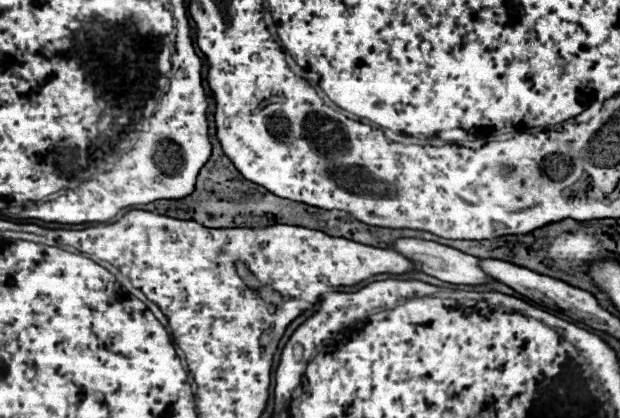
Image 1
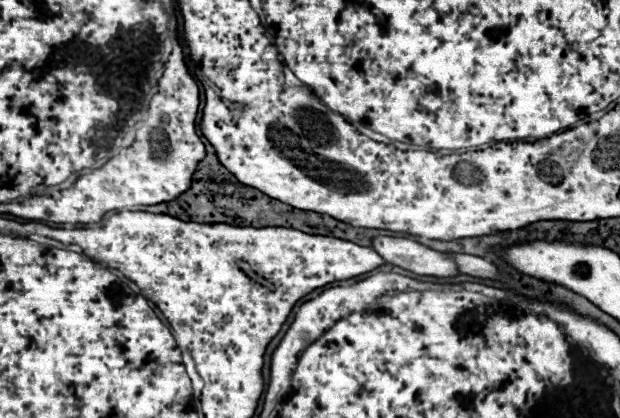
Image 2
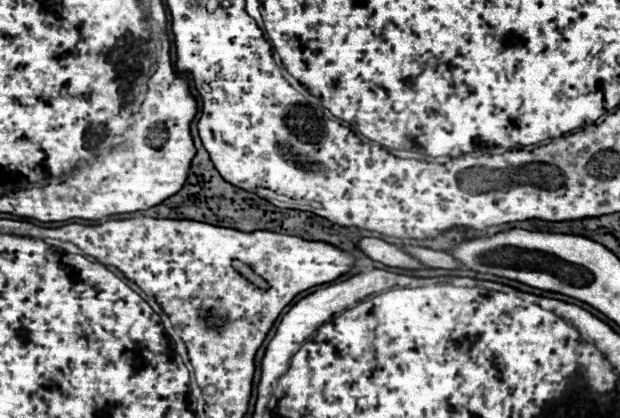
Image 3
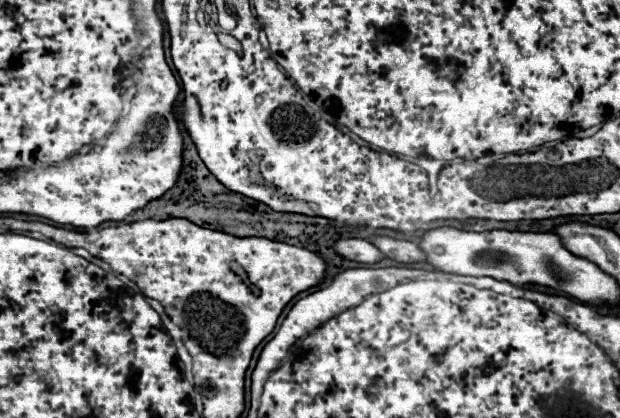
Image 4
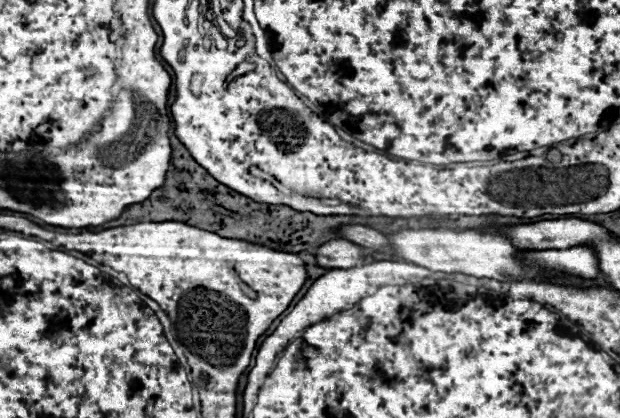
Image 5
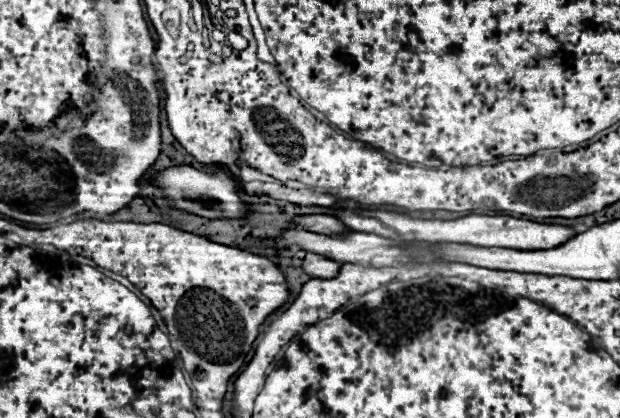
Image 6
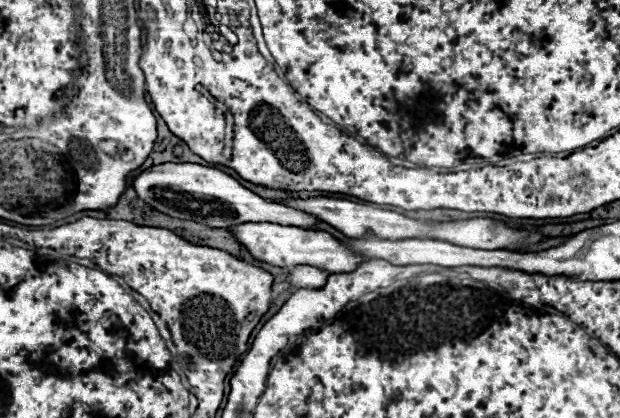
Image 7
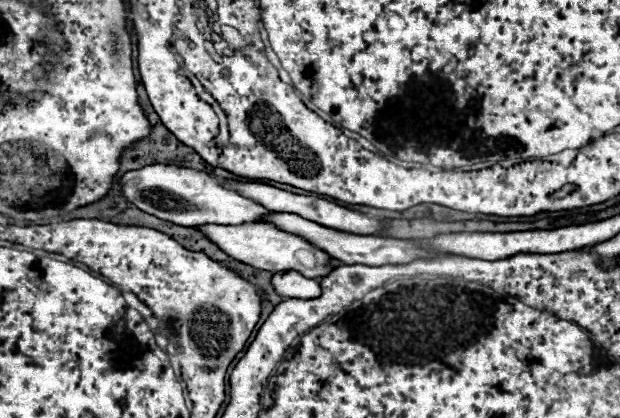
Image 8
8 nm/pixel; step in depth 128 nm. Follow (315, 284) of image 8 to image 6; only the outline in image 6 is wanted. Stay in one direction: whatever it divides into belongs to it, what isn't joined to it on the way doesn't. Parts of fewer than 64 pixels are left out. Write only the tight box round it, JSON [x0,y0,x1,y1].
[302,254,340,278]

